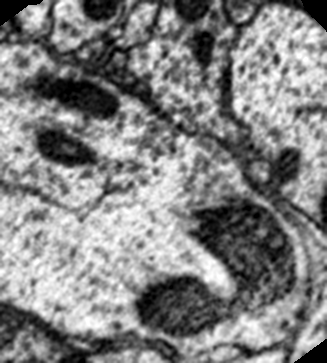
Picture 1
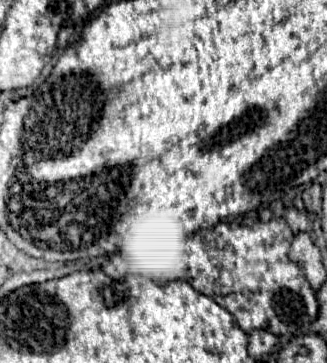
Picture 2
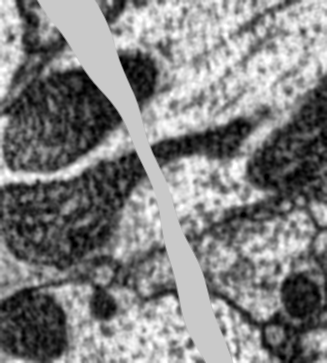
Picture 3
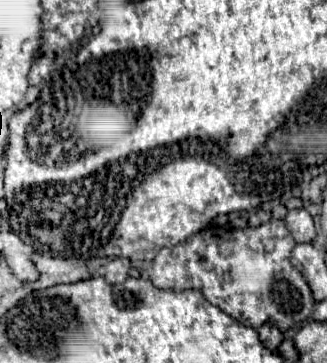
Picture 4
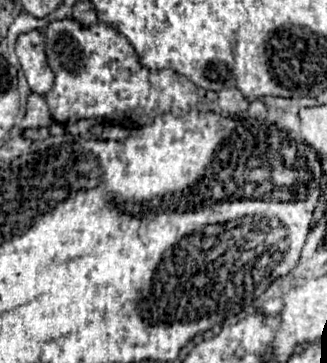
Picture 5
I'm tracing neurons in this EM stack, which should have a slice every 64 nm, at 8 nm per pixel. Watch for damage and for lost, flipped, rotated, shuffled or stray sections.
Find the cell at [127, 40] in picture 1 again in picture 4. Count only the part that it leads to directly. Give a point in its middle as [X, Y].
[306, 258]

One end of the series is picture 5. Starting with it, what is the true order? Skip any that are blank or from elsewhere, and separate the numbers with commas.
5, 4, 3, 2, 1

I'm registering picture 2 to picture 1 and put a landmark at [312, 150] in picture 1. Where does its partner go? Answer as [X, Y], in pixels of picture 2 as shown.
[101, 320]

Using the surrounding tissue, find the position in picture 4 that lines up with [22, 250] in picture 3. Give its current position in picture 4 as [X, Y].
[29, 247]

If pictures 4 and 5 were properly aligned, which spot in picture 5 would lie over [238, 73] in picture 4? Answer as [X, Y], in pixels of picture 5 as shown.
[69, 273]

